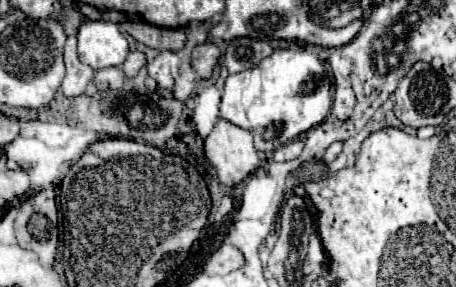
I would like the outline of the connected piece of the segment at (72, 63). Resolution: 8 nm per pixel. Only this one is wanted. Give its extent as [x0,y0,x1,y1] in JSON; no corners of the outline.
[60,37,94,97]

